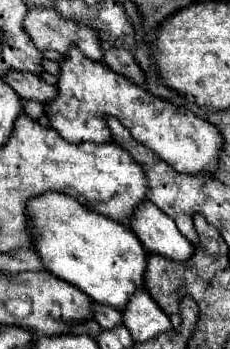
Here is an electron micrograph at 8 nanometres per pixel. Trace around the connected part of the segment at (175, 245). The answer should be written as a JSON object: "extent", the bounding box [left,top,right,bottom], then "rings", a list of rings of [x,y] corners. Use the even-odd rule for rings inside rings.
{"extent":[131,202,195,264],"rings":[[[145,202],[137,208],[131,230],[143,242],[147,252],[163,256],[169,262],[187,264],[195,254],[195,246],[179,234],[175,222],[171,222],[171,218],[167,218],[153,202]]]}

